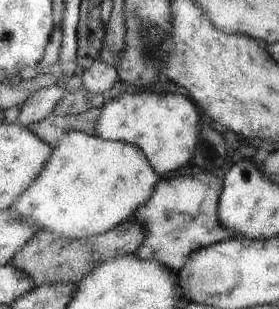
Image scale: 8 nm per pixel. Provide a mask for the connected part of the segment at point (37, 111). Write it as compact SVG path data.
M59 84L50 88L42 87L39 91L32 93L20 106L21 112L16 122L26 126L44 120L50 113L54 113L64 93L65 89L60 88Z

